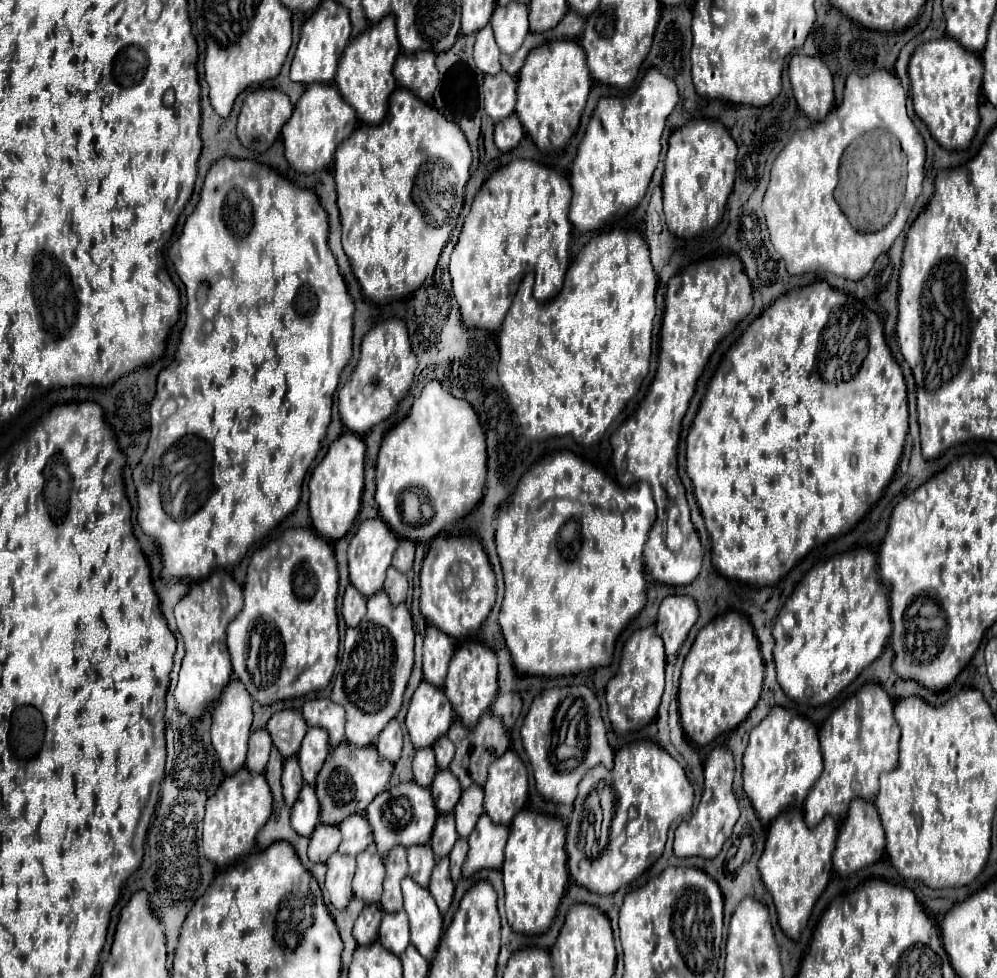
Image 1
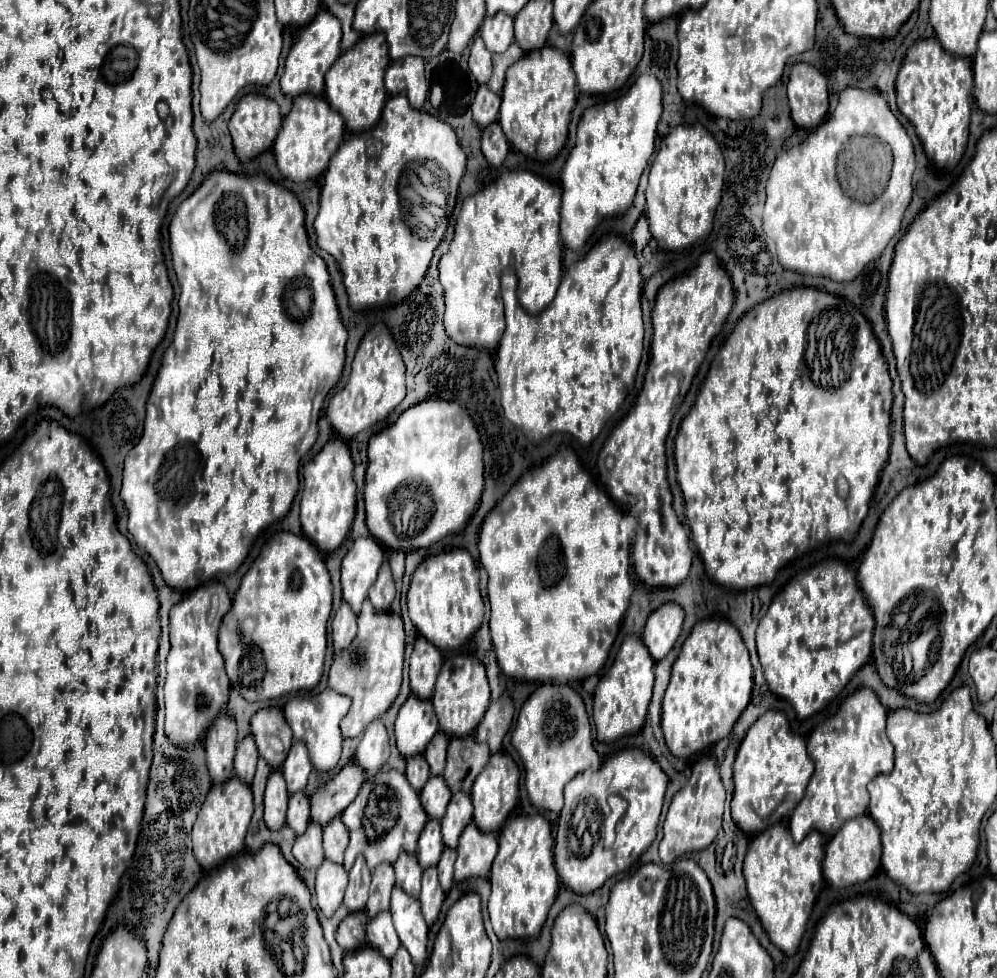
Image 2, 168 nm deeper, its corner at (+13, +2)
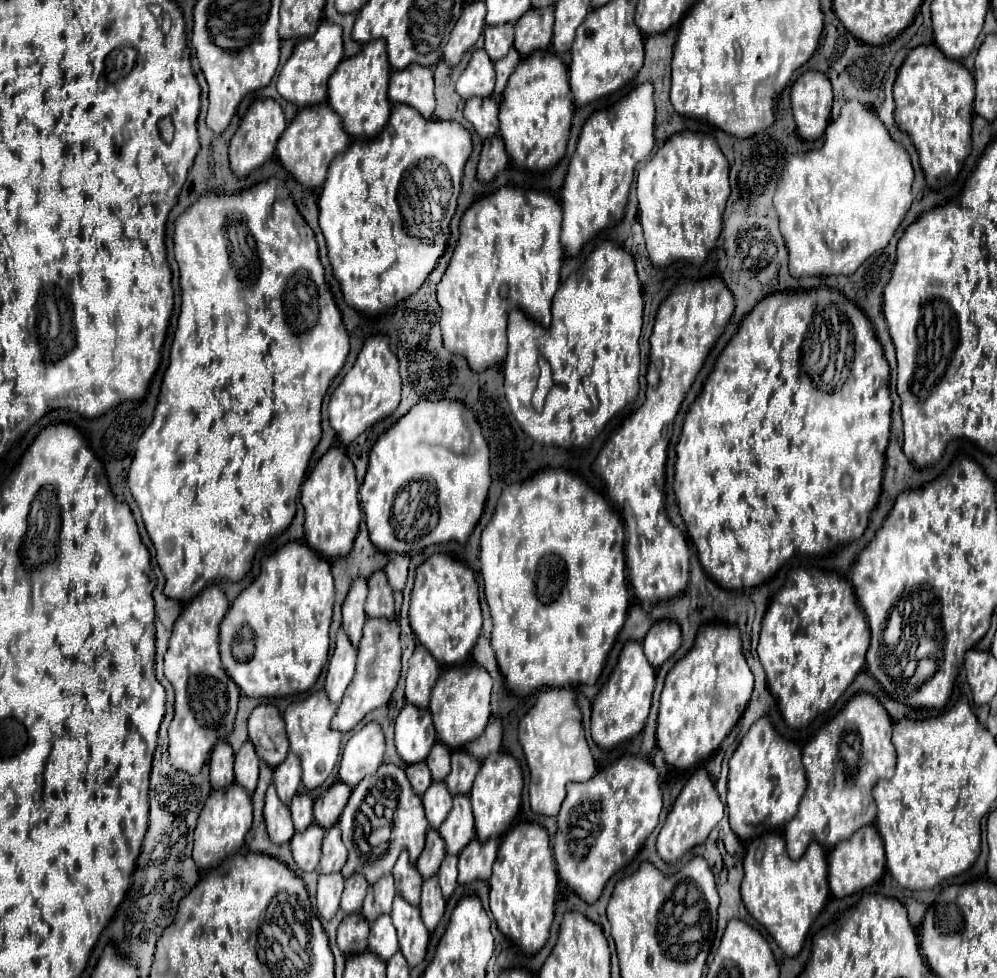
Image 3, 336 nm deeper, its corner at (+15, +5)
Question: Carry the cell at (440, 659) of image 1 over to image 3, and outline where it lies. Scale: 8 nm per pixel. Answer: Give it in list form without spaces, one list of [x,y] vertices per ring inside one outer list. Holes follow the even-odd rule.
[[[421,644],[415,646],[415,652],[409,660],[409,672],[407,672],[407,686],[405,686],[405,696],[407,702],[417,706],[417,708],[427,708],[429,706],[429,696],[431,688],[439,678],[439,664],[421,648]]]

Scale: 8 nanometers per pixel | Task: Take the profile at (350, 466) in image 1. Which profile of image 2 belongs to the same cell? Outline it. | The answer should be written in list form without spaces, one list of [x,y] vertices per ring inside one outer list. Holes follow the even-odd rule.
[[[333,437],[327,445],[303,467],[305,487],[301,495],[301,525],[303,535],[311,539],[323,553],[331,553],[347,539],[357,507],[357,485],[353,481],[353,461],[345,439]]]

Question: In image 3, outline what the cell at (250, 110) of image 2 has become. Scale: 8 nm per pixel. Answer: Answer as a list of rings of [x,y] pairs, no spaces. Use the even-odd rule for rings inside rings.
[[[259,98],[259,100],[255,100],[247,108],[245,116],[241,118],[239,130],[231,138],[229,162],[231,162],[233,172],[237,176],[247,176],[251,170],[255,170],[261,164],[265,164],[267,160],[271,160],[271,156],[275,152],[275,144],[277,144],[281,132],[285,130],[285,126],[287,126],[287,122],[285,122],[283,110],[281,110],[281,106],[275,100],[271,100],[271,98]]]

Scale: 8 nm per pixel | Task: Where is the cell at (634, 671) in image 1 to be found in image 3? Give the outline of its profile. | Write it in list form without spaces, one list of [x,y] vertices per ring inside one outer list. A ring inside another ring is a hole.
[[[627,642],[619,654],[619,662],[613,668],[607,684],[593,700],[591,712],[591,736],[597,746],[611,750],[619,742],[635,738],[649,716],[651,696],[655,686],[655,668],[649,668],[649,660],[641,652],[641,642]]]

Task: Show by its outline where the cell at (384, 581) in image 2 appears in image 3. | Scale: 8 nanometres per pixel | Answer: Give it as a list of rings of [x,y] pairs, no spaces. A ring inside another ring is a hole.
[[[379,570],[369,576],[369,596],[365,602],[365,612],[371,618],[395,618],[393,614],[393,588],[385,580],[385,572]]]

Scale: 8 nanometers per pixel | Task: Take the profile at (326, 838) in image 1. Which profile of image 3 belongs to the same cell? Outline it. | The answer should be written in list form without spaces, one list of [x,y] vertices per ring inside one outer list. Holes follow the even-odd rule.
[[[311,824],[305,832],[297,832],[291,838],[289,844],[291,844],[293,858],[303,872],[313,872],[319,868],[323,836],[325,836],[325,830],[317,824]]]

